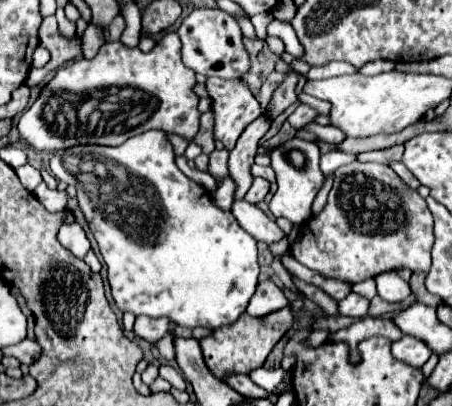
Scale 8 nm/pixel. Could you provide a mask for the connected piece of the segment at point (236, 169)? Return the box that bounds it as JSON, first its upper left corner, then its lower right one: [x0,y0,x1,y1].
[229,115,271,201]

